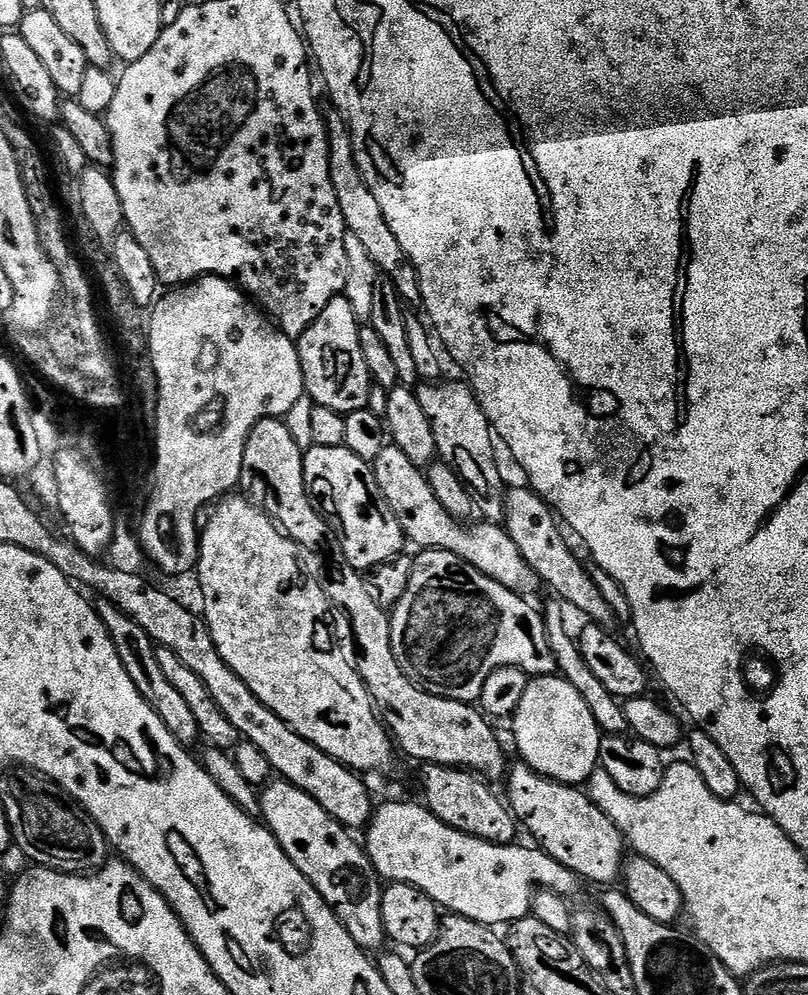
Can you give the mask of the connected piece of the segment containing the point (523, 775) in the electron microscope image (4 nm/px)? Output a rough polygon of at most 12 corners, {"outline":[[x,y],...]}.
{"outline":[[508,769],[506,803],[585,881],[619,881],[624,835],[587,791]]}

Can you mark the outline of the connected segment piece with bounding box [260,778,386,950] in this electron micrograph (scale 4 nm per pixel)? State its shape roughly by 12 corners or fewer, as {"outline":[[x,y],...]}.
{"outline":[[276,778],[260,816],[365,950],[382,881],[353,833]]}

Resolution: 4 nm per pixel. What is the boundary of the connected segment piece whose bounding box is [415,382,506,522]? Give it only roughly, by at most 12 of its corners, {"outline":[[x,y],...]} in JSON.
{"outline":[[467,383],[415,389],[439,459],[503,521],[492,426]]}

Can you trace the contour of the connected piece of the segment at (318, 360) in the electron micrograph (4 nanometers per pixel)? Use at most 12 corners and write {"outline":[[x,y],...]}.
{"outline":[[334,297],[298,337],[304,391],[345,414],[368,407],[362,321]]}

